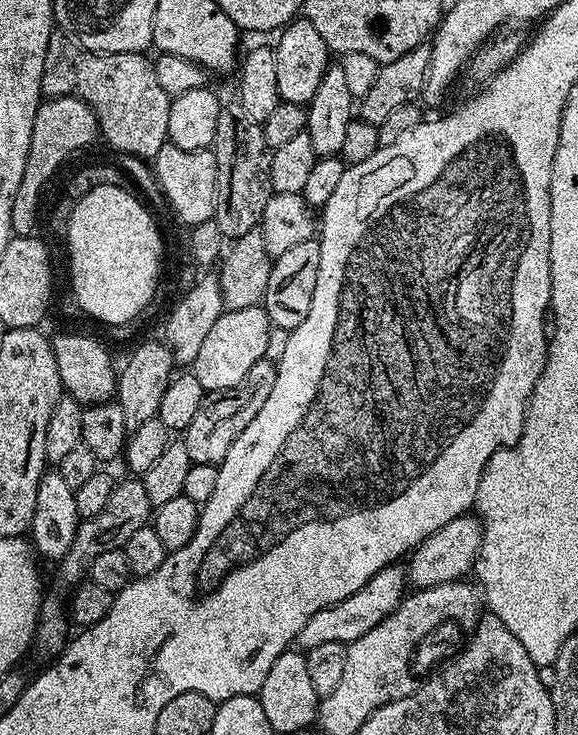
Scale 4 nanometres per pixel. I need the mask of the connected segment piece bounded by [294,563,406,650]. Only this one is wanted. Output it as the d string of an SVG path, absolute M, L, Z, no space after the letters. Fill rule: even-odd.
M399 563L387 564L378 574L374 574L374 578L370 578L370 582L366 582L366 586L362 586L362 590L354 590L350 598L342 598L342 602L334 602L311 616L306 626L302 626L302 630L295 636L295 643L304 650L325 642L352 644L358 638L362 638L362 634L374 630L374 626L382 622L382 618L386 618L400 605L405 595L405 569Z

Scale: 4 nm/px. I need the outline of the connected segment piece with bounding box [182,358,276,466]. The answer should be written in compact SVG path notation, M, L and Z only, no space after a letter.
M265 358L254 362L250 374L246 374L238 386L207 393L202 406L198 406L198 414L194 414L190 426L182 433L186 454L190 454L192 463L220 465L230 446L234 446L238 434L242 434L242 430L246 430L246 426L258 418L258 410L262 410L270 390L274 390L275 381L276 364Z

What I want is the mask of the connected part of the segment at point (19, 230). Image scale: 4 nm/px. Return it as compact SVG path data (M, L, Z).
M53 96L41 103L39 110L34 114L34 130L30 134L30 150L22 182L10 206L10 222L15 235L30 236L37 231L36 215L40 212L40 195L43 194L48 179L75 152L82 151L87 144L92 144L95 140L98 140L96 116L86 102L73 96Z

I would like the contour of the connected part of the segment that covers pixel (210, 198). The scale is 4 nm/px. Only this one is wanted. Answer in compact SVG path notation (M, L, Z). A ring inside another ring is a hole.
M167 143L152 157L150 167L156 171L156 180L160 183L173 214L184 226L201 224L215 217L218 198L218 162L215 151L207 148L178 150L178 146Z

